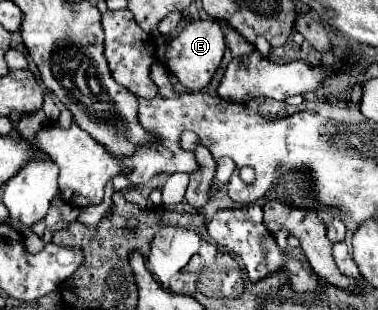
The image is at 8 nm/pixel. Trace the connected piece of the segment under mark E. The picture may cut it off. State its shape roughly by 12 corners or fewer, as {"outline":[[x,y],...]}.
{"outline":[[190,22],[168,42],[168,70],[204,90],[224,56],[216,22]]}

